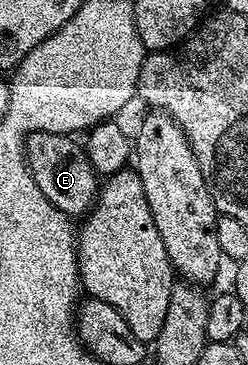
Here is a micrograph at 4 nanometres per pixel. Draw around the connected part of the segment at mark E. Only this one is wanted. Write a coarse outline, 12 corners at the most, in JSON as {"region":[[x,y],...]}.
{"region":[[32,131],[25,164],[39,193],[84,216],[99,176],[73,135]]}

